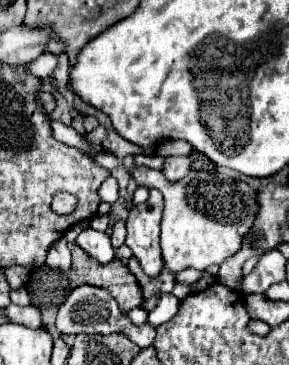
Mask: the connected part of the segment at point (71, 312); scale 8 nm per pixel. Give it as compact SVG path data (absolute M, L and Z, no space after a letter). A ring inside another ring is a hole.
M80 285L76 289L70 291L68 299L60 305L58 315L56 315L56 327L62 335L78 335L78 333L100 333L100 335L108 335L112 331L124 331L130 335L130 339L138 345L138 347L150 347L156 339L156 327L150 323L144 323L140 327L132 325L128 321L128 317L124 313L120 313L116 301L108 295L108 291L94 287L94 285Z

